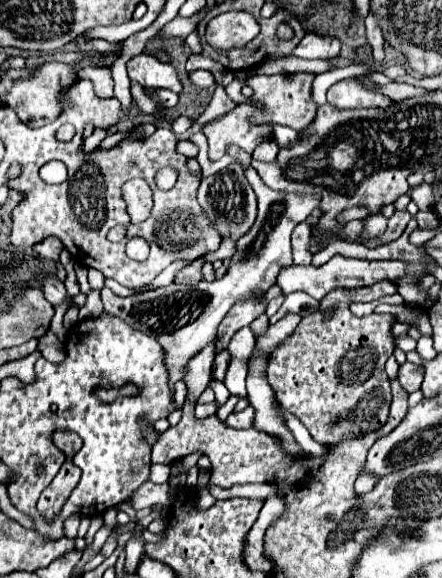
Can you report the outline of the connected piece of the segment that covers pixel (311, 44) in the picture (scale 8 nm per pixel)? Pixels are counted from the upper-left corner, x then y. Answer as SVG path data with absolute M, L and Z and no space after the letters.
M305 34L305 38L299 42L299 46L293 50L293 56L297 58L337 58L341 54L341 44L335 38L329 36L317 36L317 34Z

